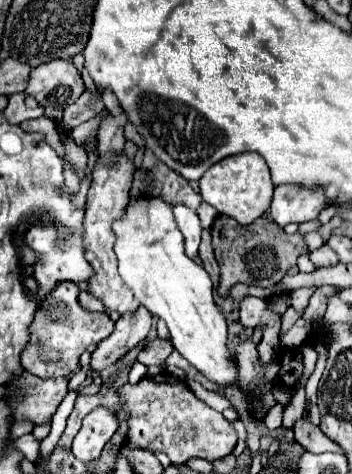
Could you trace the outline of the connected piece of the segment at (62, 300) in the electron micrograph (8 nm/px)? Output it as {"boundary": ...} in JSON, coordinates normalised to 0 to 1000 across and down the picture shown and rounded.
{"boundary":[[[182,591],[159,599],[159,608],[114,637],[102,650],[102,667],[85,684],[85,717],[63,743],[68,781],[114,793],[114,797],[159,797],[159,793],[205,793],[222,781],[222,764],[233,743],[256,726],[278,726],[307,713],[324,696],[324,679],[301,658],[250,658],[227,650],[216,599]]]}

